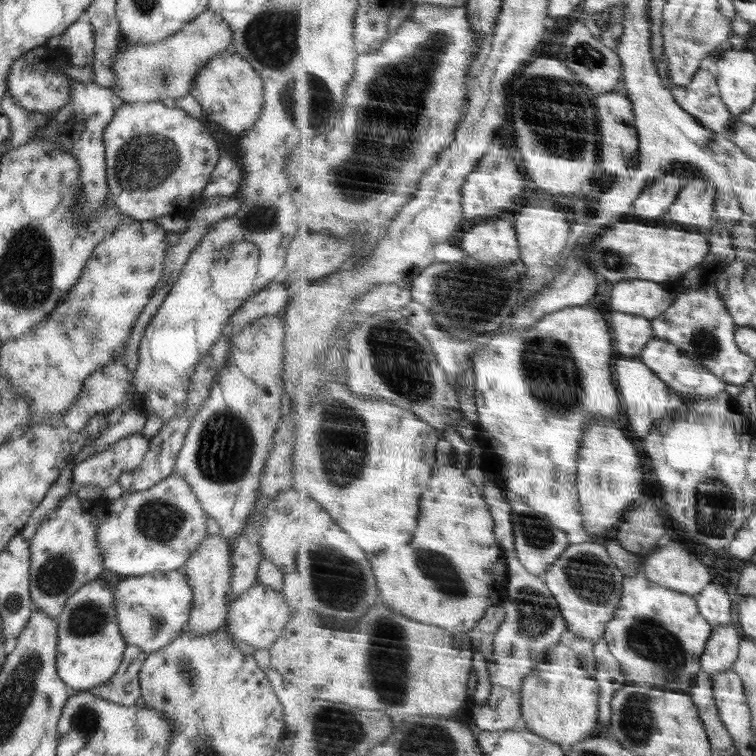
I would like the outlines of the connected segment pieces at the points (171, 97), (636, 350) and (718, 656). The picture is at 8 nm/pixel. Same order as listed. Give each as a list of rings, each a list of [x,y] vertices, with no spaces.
[[[206,9],[180,31],[156,44],[123,41],[114,56],[115,85],[110,90],[124,103],[161,102],[176,107],[176,100],[188,94],[198,70],[219,52],[231,50],[232,31],[224,19]]]
[[[616,312],[612,320],[616,333],[616,348],[626,356],[638,356],[654,340],[652,320],[637,314]]]
[[[734,625],[715,626],[715,633],[703,657],[703,670],[714,675],[733,669],[739,659],[744,638]]]

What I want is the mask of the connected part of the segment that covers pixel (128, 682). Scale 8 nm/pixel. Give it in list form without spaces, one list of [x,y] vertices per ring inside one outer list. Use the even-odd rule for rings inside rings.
[[[127,645],[118,670],[108,683],[96,686],[90,693],[122,706],[132,706],[141,696],[140,667],[147,653],[134,645]]]

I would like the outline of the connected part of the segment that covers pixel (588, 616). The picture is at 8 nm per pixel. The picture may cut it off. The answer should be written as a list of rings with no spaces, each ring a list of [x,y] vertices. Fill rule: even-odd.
[[[596,542],[572,544],[568,551],[544,574],[547,585],[559,600],[571,632],[598,642],[621,609],[626,574],[611,557],[606,545]]]

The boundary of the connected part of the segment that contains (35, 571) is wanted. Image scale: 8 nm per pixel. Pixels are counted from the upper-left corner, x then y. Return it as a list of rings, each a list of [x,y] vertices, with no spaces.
[[[69,490],[48,518],[39,524],[30,541],[29,593],[34,607],[50,618],[56,619],[66,599],[86,583],[97,580],[104,570],[94,530],[93,505]]]

